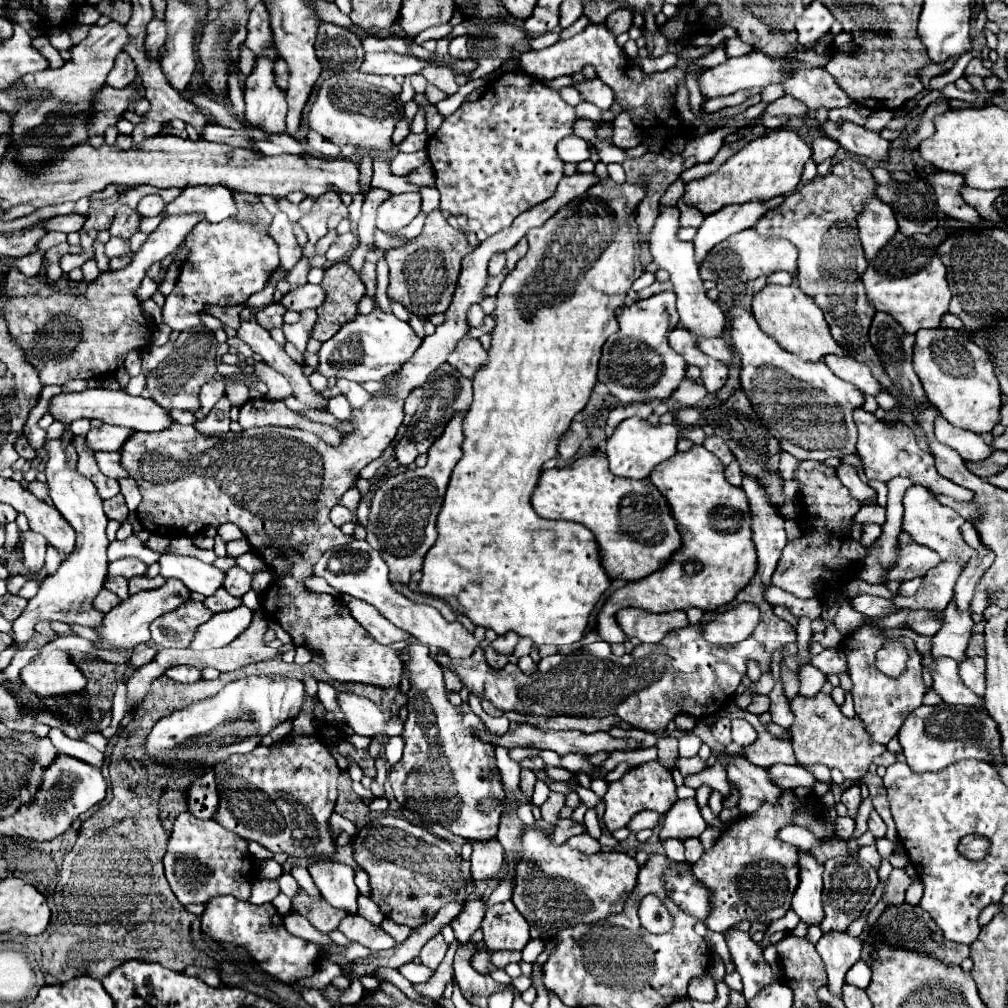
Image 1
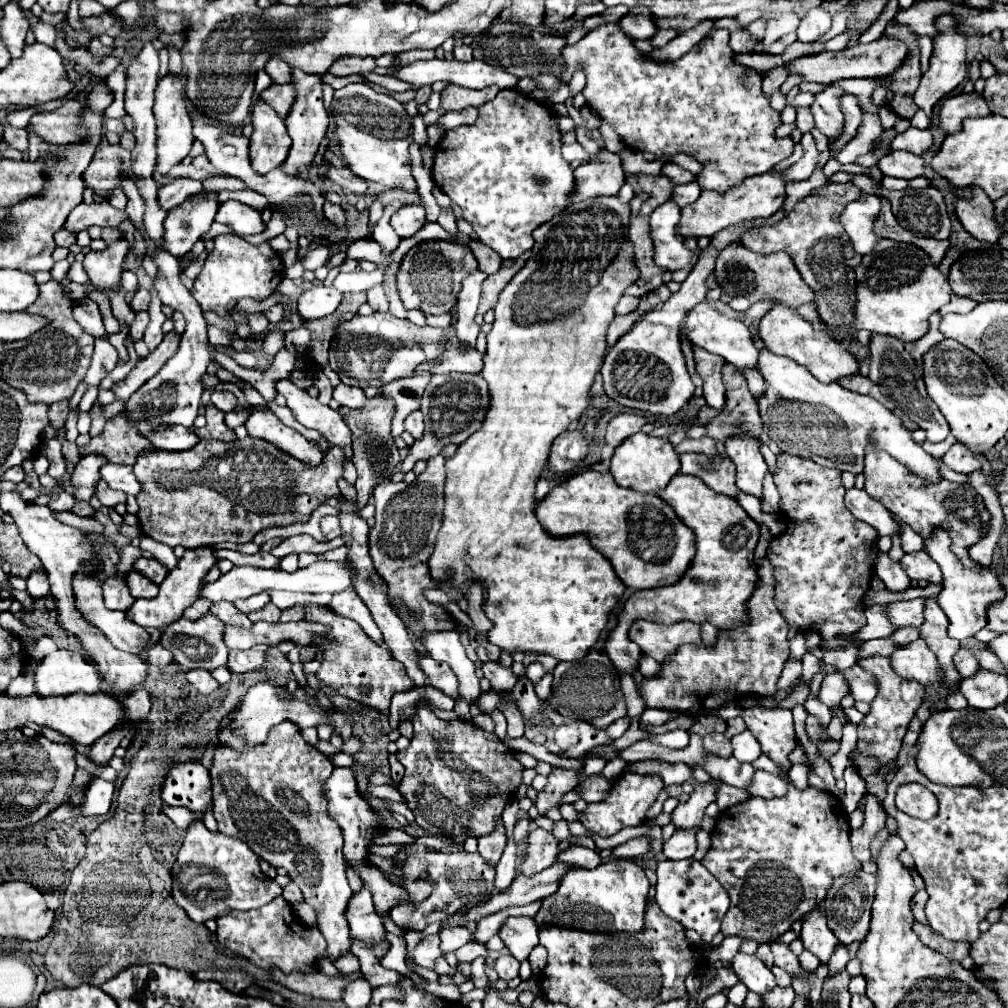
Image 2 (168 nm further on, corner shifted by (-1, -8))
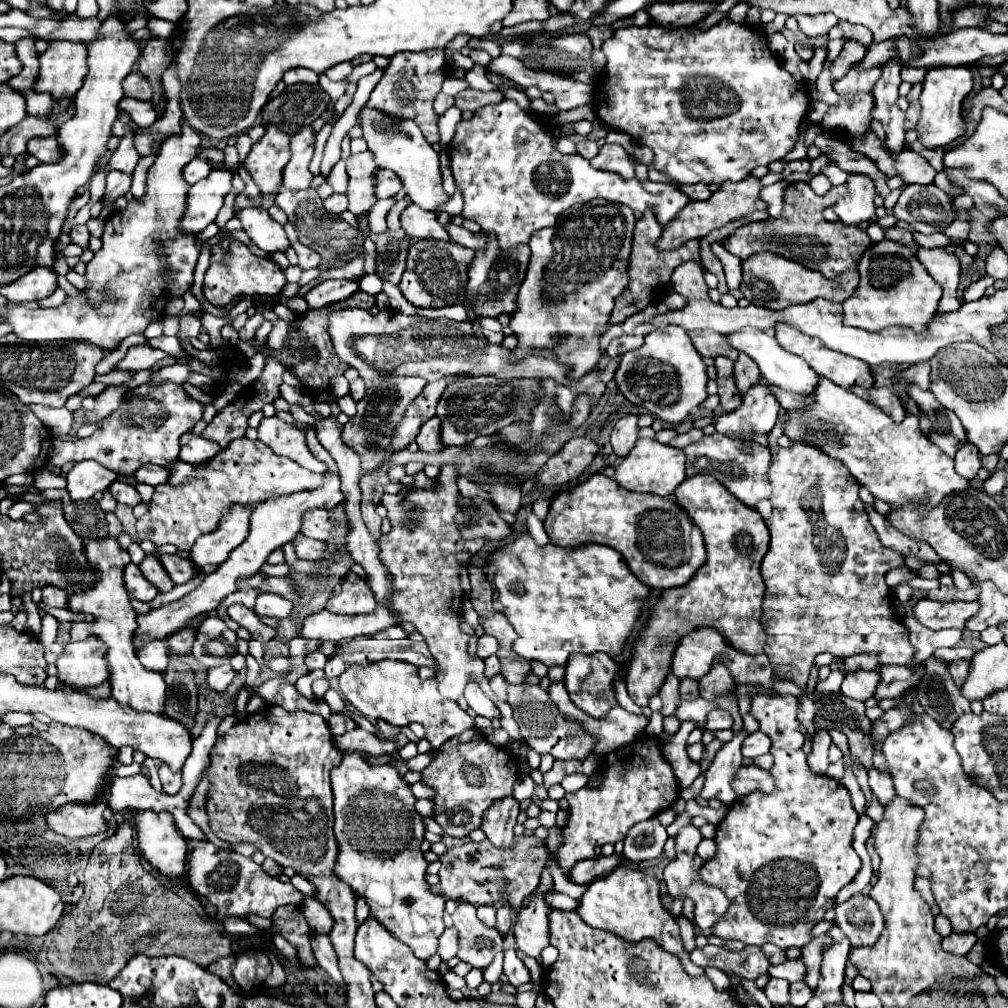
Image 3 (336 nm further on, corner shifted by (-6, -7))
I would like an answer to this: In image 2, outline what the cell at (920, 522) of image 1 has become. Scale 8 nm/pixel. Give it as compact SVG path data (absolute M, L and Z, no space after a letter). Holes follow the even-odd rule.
M934 528L928 538L924 538L924 552L932 556L932 560L940 566L944 580L942 580L942 592L936 596L940 608L950 620L948 636L954 640L966 640L972 638L980 628L986 626L986 604L1000 600L1004 596L1004 590L998 582L998 578L988 570L980 568L978 572L972 568L966 568L958 556L952 552L952 540L944 528Z

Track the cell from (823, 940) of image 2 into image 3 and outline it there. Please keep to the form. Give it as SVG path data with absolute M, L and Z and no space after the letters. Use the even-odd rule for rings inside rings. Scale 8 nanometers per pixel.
M833 925L829 929L829 935L833 939L833 945L825 951L823 963L821 963L821 979L815 989L815 995L827 1005L839 1005L843 1001L841 987L843 987L843 969L849 955L849 939L843 935L843 931Z

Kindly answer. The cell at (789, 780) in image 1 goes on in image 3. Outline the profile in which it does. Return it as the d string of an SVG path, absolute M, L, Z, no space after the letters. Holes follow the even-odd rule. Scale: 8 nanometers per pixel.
M743 765L735 773L735 777L731 781L731 787L733 787L733 791L735 791L737 797L749 795L755 789L771 793L773 791L773 779L771 779L769 771L763 771L759 767L755 767L755 765L747 765L747 767Z

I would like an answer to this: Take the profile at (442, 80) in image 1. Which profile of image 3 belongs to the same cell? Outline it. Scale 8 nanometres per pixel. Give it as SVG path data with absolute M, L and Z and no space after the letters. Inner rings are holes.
M465 89L461 91L457 97L455 97L455 107L459 107L461 111L463 109L469 109L469 111L477 111L485 105L495 105L495 103L501 103L505 97L501 91L475 91L475 89Z

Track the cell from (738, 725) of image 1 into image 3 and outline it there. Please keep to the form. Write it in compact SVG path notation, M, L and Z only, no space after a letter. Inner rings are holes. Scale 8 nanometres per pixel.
M757 731L757 733L747 735L747 739L743 741L743 755L755 759L763 753L769 753L769 747L771 747L771 739L765 733Z

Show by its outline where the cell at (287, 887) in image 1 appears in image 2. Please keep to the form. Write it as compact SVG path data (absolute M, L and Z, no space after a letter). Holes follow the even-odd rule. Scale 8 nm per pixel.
M306 900L296 902L296 904L294 904L294 912L296 912L296 916L300 918L302 924L306 924L306 926L316 926L316 912L314 912L314 908L312 908Z

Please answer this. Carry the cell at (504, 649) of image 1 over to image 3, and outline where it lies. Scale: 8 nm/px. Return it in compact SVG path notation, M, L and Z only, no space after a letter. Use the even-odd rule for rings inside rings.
M481 635L477 639L477 657L487 659L493 653L497 653L497 641L491 635Z

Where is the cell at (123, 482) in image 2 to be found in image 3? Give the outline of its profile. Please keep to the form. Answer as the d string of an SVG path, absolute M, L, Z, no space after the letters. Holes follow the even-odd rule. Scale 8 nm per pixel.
M147 465L147 467L141 467L135 473L135 479L139 483L161 485L161 483L167 483L169 481L169 469L167 467L159 467L159 465Z

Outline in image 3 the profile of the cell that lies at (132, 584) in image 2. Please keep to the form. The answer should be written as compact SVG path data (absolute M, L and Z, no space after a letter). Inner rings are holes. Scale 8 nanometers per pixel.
M147 555L143 561L141 561L141 571L147 579L151 579L151 583L155 583L159 587L159 591L171 591L173 589L173 581L171 577L167 575L165 567L161 565L159 557L157 555Z

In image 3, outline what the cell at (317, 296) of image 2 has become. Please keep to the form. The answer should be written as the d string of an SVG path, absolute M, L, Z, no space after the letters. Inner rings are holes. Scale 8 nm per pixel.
M323 281L315 285L305 295L305 299L309 303L309 309L321 309L321 307L327 307L331 303L351 297L355 291L359 291L357 281Z

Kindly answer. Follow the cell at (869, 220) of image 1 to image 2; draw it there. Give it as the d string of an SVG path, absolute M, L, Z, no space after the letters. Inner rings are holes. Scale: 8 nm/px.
M862 194L856 202L846 206L846 212L842 212L842 222L846 228L846 234L850 236L854 250L860 256L866 256L874 252L874 246L882 240L882 236L874 230L876 220L880 216L880 198Z

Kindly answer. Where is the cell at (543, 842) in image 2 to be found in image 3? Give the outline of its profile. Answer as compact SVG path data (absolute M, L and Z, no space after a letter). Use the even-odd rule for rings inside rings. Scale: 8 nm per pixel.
M533 835L519 837L519 841L509 849L499 849L487 839L483 843L469 841L461 847L449 849L449 853L441 857L441 893L473 905L495 905L497 901L501 901L509 903L509 907L513 909L519 909L525 897L533 893L533 889L537 889L547 857L549 851L545 841Z

